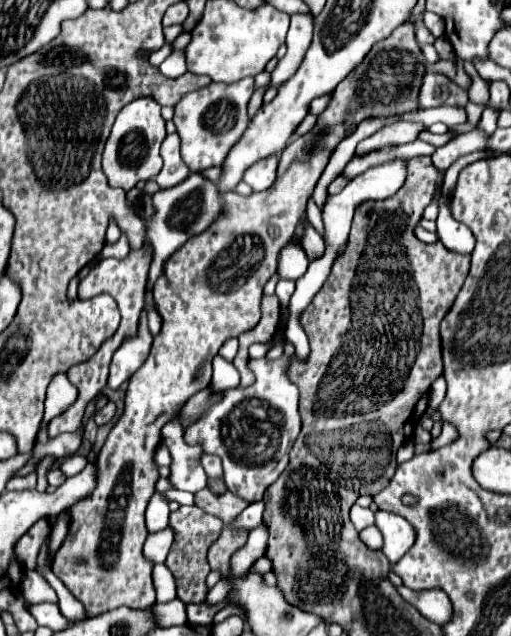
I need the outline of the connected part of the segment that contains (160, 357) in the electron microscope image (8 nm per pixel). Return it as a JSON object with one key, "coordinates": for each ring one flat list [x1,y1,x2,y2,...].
{"coordinates":[[407,21,399,25,387,39,379,41,371,49,371,53,367,53,363,65,359,65,355,73,349,73,347,79,339,83,339,89,335,89,329,107,319,115,317,125,283,149,275,183,265,191,251,193,249,197,241,197,235,191,223,193,223,213,209,225,209,229,191,237,167,261,163,277,159,277,153,287,155,309,163,319,161,331,153,339,153,347,147,361,131,375,123,417,111,429,97,457,99,481,95,493,71,507,71,535,67,535,67,541,61,545,59,553,53,559,53,573,83,603,87,617,95,617,121,605,143,609,155,603,155,587,151,579,153,563,143,555,143,545,149,535,145,527,145,509,155,493,155,481,159,477,157,465,153,463,155,447,161,441,159,431,167,421,175,419,179,407,183,405,183,401,187,401,187,397,191,397,209,383,209,357,213,351,213,343,225,343,227,339,237,337,239,333,257,325,261,317,259,305,263,285,275,275,277,255,283,245,293,237,297,223,305,215,305,203,311,197,315,183,319,181,333,149,339,145,341,139,355,131,355,125,359,125,359,121,367,117,387,117,413,111,417,107,417,93,425,73,423,65,425,59,415,41,415,29]]}

